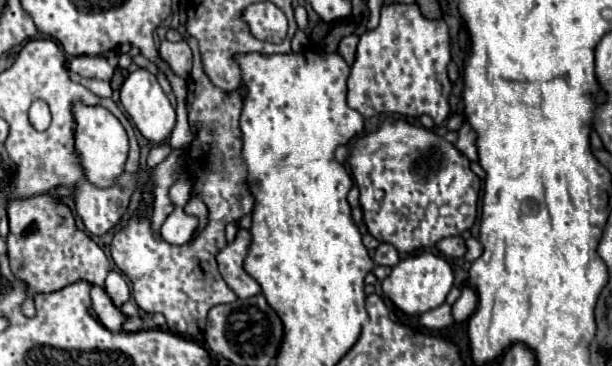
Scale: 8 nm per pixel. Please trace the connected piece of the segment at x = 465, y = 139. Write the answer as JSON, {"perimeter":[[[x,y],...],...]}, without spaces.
{"perimeter":[[[463,122],[463,126],[459,128],[459,138],[457,138],[457,142],[455,142],[455,146],[460,152],[463,152],[464,156],[471,162],[475,162],[478,160],[477,147],[476,147],[476,138],[477,135],[473,132],[473,128],[467,124],[467,122]]]}

